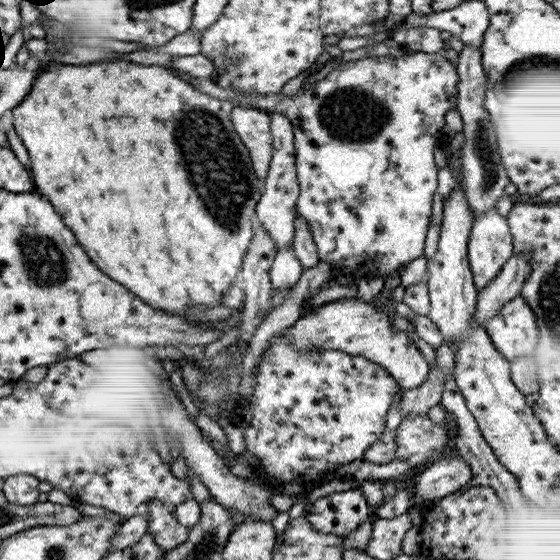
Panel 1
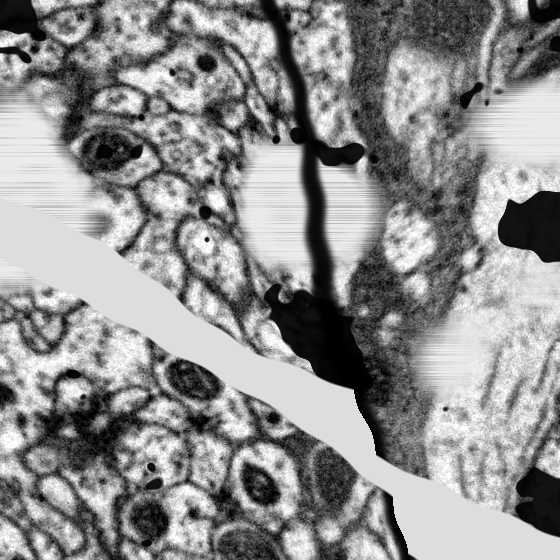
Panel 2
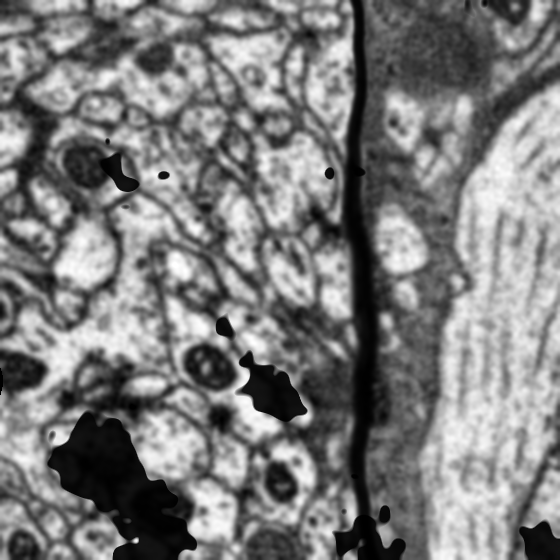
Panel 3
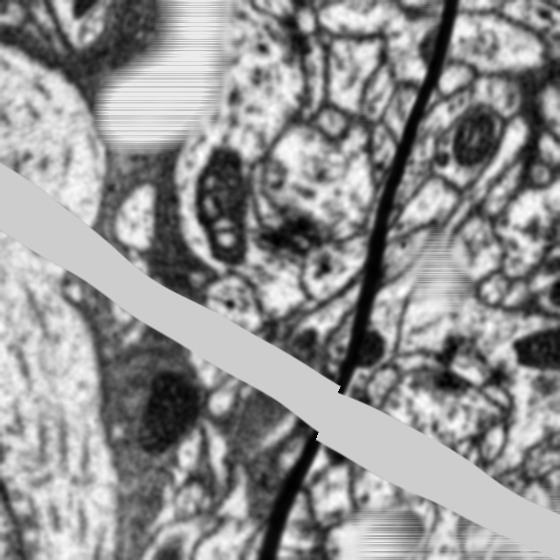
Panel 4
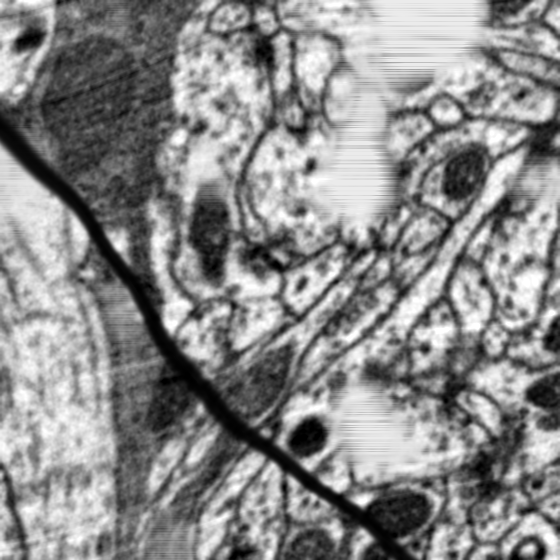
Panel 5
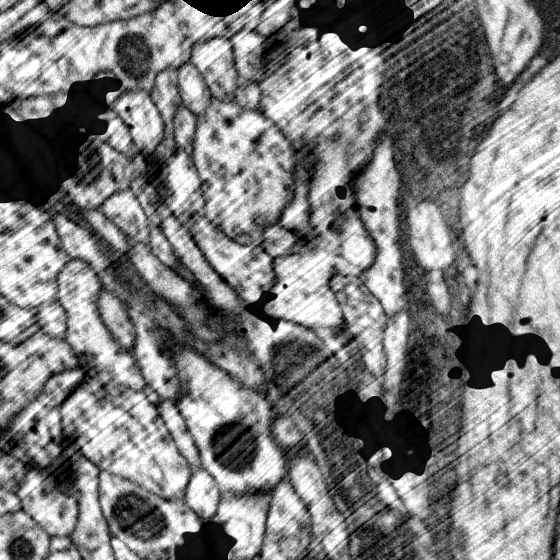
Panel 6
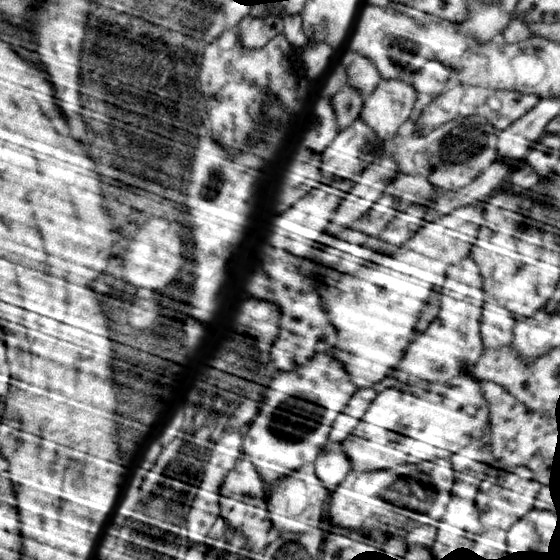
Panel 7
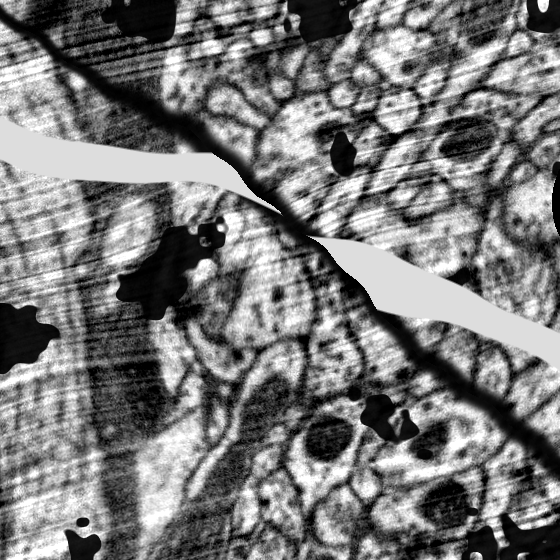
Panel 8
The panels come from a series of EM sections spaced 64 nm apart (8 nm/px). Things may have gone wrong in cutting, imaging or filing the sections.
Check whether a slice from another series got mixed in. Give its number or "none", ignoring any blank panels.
1

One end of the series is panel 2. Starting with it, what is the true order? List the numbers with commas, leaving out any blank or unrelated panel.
2, 3, 4, 5, 6, 7, 8

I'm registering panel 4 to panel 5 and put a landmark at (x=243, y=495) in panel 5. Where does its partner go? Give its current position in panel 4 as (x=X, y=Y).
(x=246, y=546)

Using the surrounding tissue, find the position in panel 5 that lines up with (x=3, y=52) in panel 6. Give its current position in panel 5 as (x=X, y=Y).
(x=555, y=80)

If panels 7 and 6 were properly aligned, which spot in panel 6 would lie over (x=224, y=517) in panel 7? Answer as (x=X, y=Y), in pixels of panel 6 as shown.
(x=307, y=538)

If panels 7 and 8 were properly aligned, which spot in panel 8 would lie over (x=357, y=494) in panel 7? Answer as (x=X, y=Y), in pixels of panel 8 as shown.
(x=389, y=509)

